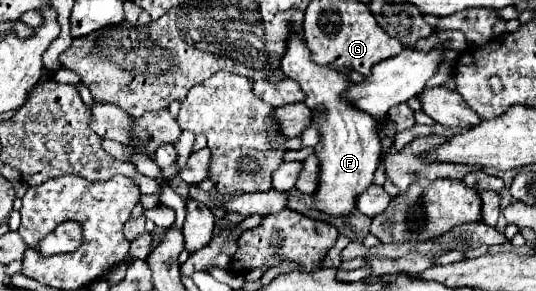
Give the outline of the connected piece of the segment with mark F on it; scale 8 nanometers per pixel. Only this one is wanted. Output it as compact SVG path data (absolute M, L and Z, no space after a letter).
M297 36L289 38L289 48L281 60L281 70L287 78L299 82L305 92L305 104L309 108L323 106L325 116L319 118L321 142L315 146L315 156L319 158L319 186L315 190L315 208L329 216L351 216L355 210L355 200L373 184L373 174L381 160L381 140L377 136L377 122L365 112L351 108L349 102L341 98L341 92L351 86L345 74L335 72L329 66L319 66L311 62L309 48Z

